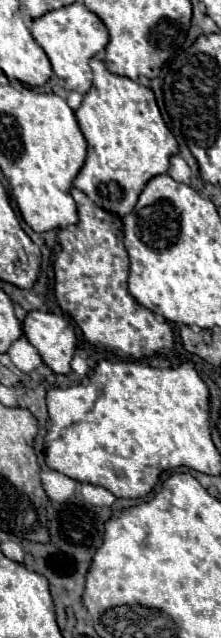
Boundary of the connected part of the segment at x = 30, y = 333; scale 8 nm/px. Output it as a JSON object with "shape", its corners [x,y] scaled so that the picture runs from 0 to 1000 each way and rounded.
{"shape":[[[145,486],[145,489],[127,489],[127,495],[109,502],[109,527],[181,552],[208,574],[226,574],[253,586],[317,586],[326,583],[317,567],[326,567],[326,558],[344,552],[344,517],[299,495]]]}

